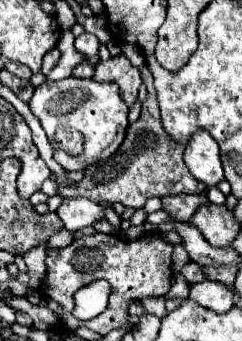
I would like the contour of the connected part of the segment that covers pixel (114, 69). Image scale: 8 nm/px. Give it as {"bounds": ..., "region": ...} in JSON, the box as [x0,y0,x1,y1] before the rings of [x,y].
{"bounds":[93,56,141,108],"region":[[[115,56],[107,62],[95,66],[93,80],[97,82],[115,82],[119,86],[121,100],[131,108],[137,100],[137,90],[141,86],[141,74],[135,70],[125,56]]]}

